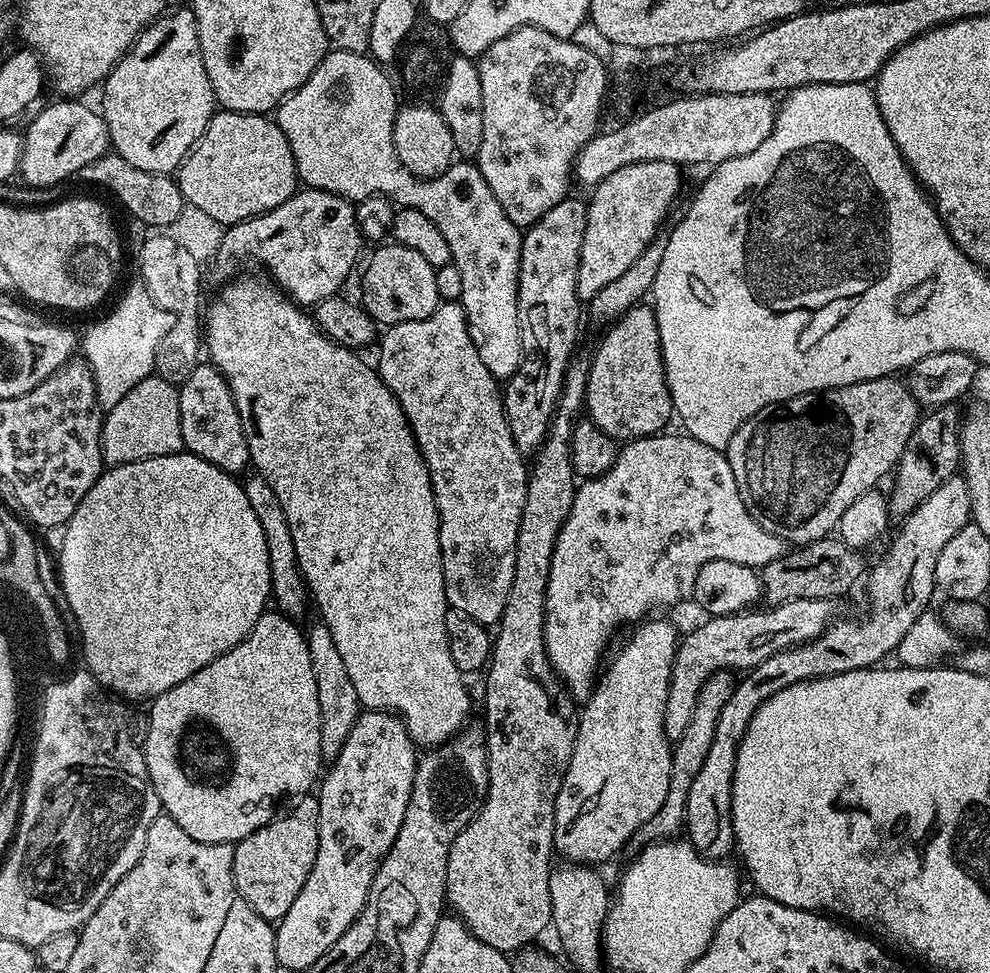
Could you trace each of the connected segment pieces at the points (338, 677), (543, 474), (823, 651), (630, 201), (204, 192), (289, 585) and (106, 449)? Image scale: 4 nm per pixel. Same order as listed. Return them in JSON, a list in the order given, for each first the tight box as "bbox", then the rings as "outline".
[{"bbox":[306,622,362,762],"outline":[[[316,622],[312,629],[307,629],[306,639],[310,662],[314,666],[314,682],[318,682],[318,710],[322,730],[320,754],[325,761],[335,762],[342,746],[346,746],[346,738],[350,738],[350,730],[354,730],[354,722],[358,722],[362,705],[358,690],[354,690],[354,682],[350,682],[350,674],[338,655],[338,646],[334,646],[334,638],[330,638],[328,627],[322,622]]]},{"bbox":[444,358,589,954],"outline":[[[573,358],[569,360],[568,369],[566,370],[564,381],[562,382],[562,390],[560,391],[560,401],[556,403],[556,413],[552,415],[552,421],[550,422],[548,433],[542,442],[542,446],[534,454],[533,460],[536,461],[531,461],[530,464],[526,506],[522,510],[522,522],[518,526],[516,561],[514,562],[514,582],[510,582],[510,594],[506,598],[504,613],[500,615],[500,623],[494,632],[492,655],[486,665],[488,677],[484,680],[484,720],[488,723],[488,728],[486,727],[486,743],[488,745],[488,793],[484,799],[484,805],[478,810],[476,817],[460,831],[458,838],[454,838],[454,842],[450,846],[448,861],[446,862],[446,886],[444,887],[444,890],[451,911],[460,917],[460,921],[471,930],[474,934],[474,938],[486,942],[486,946],[494,946],[494,950],[498,950],[505,954],[515,953],[517,950],[527,948],[533,942],[539,941],[536,939],[538,939],[544,931],[549,931],[552,923],[550,874],[554,867],[554,859],[552,860],[552,856],[554,857],[554,845],[552,843],[552,839],[554,838],[554,810],[556,809],[558,790],[562,786],[564,775],[566,774],[568,763],[570,762],[572,751],[574,750],[576,730],[578,727],[578,704],[567,691],[562,690],[562,681],[552,669],[552,663],[546,654],[546,642],[544,641],[544,607],[546,606],[546,586],[548,585],[548,579],[550,578],[554,542],[558,538],[560,527],[563,526],[566,522],[566,518],[570,514],[570,506],[574,506],[574,498],[576,497],[576,489],[578,487],[578,477],[572,468],[570,442],[572,441],[572,425],[576,423],[586,404],[588,366],[589,361],[587,359],[579,360],[579,358]]]},{"bbox":[684,474,972,860],"outline":[[[957,474],[952,476],[946,482],[942,482],[942,486],[938,486],[938,490],[934,490],[934,494],[930,494],[930,498],[926,498],[921,504],[914,509],[909,516],[903,517],[900,528],[900,533],[892,540],[892,545],[888,548],[888,553],[877,562],[876,565],[871,565],[870,571],[866,576],[866,584],[868,580],[868,613],[865,614],[861,620],[840,620],[840,618],[833,619],[832,623],[828,625],[825,632],[820,635],[817,640],[808,640],[805,644],[799,644],[793,648],[782,650],[778,654],[770,654],[770,658],[766,658],[766,662],[762,662],[758,666],[754,666],[747,674],[739,677],[738,683],[733,687],[730,694],[730,702],[726,702],[726,706],[722,706],[722,714],[718,714],[718,726],[714,726],[714,742],[710,742],[710,750],[706,754],[706,759],[702,762],[702,770],[698,770],[697,776],[694,777],[694,782],[690,786],[690,794],[686,798],[686,810],[684,811],[684,823],[686,825],[686,836],[690,841],[696,853],[700,856],[705,856],[708,860],[724,860],[733,855],[736,848],[736,835],[734,834],[734,822],[732,821],[732,783],[734,782],[734,768],[736,766],[736,755],[739,752],[739,746],[742,738],[746,734],[746,730],[750,726],[750,720],[754,718],[754,714],[762,706],[762,702],[766,702],[774,694],[778,694],[778,690],[786,690],[786,686],[794,686],[803,680],[813,680],[814,678],[822,678],[823,676],[833,676],[834,674],[846,674],[850,670],[862,670],[863,668],[871,668],[879,665],[888,655],[890,657],[897,651],[899,643],[906,637],[906,632],[910,630],[910,626],[914,625],[920,615],[929,611],[932,600],[932,592],[937,591],[936,579],[934,578],[934,566],[938,562],[938,554],[942,554],[942,546],[946,546],[946,542],[950,542],[950,538],[954,538],[954,534],[958,534],[958,530],[962,530],[969,524],[972,518],[972,511],[970,510],[970,490],[966,486],[963,475]]]},{"bbox":[576,162,681,302],"outline":[[[634,162],[614,170],[591,189],[592,200],[587,201],[588,221],[582,238],[582,250],[578,258],[578,282],[576,293],[587,302],[614,278],[619,278],[634,263],[634,258],[650,246],[656,233],[661,231],[668,207],[680,192],[681,165],[662,162]]]},{"bbox":[174,110,298,226],"outline":[[[227,110],[217,111],[213,115],[202,138],[196,141],[192,151],[180,164],[174,179],[180,185],[180,193],[189,205],[204,210],[223,226],[238,224],[251,216],[261,216],[264,212],[274,210],[298,191],[294,154],[290,150],[290,142],[286,142],[286,134],[282,134],[275,119],[264,114]]]},{"bbox":[242,474,310,618],"outline":[[[259,474],[245,475],[242,483],[246,490],[246,499],[254,510],[258,522],[262,525],[262,534],[266,537],[266,550],[270,554],[270,582],[272,583],[271,599],[275,607],[289,618],[300,618],[310,608],[310,593],[305,585],[304,577],[294,554],[294,538],[290,538],[290,525],[286,523],[286,514],[282,510],[282,502],[278,502],[278,494],[270,487],[270,482]]]},{"bbox":[100,374,185,465],"outline":[[[155,374],[138,382],[116,406],[106,412],[100,435],[105,465],[129,464],[155,456],[185,451],[182,414],[178,410],[180,390]]]}]

